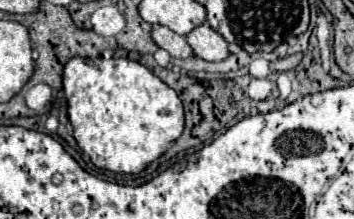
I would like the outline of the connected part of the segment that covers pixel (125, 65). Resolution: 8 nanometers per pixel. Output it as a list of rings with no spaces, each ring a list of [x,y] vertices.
[[[74,57],[64,67],[64,93],[74,139],[98,169],[142,173],[184,133],[182,99],[138,61],[122,57]]]

